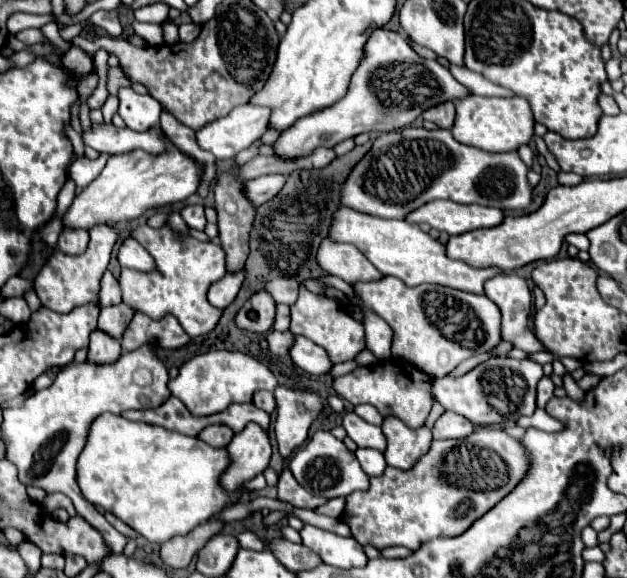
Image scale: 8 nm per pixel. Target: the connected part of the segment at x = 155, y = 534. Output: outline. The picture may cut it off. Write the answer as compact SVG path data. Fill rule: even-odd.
M104 413L90 427L88 443L78 457L76 471L80 491L92 505L100 505L106 511L114 513L118 519L122 519L126 525L130 525L134 531L146 537L150 543L162 545L176 535L186 535L196 525L218 515L224 507L238 503L244 495L266 487L264 475L258 473L254 479L242 483L238 491L226 491L220 485L220 475L228 467L230 457L226 447L218 449L212 445L204 445L204 441L198 437L188 437L178 431L168 431L142 421L128 421L122 415Z

